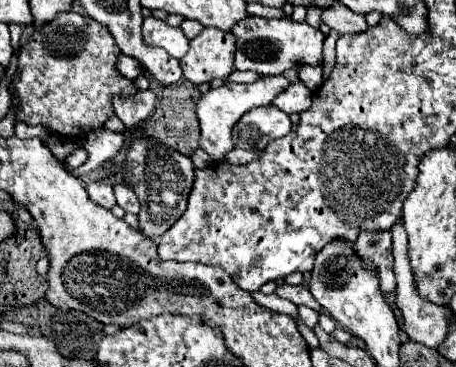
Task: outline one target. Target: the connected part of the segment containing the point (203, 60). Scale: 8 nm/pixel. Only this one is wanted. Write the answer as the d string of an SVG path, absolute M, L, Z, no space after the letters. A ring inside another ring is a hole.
M204 29L190 41L190 49L180 61L184 77L194 85L210 83L218 77L226 79L234 71L234 47L236 41L230 31Z

